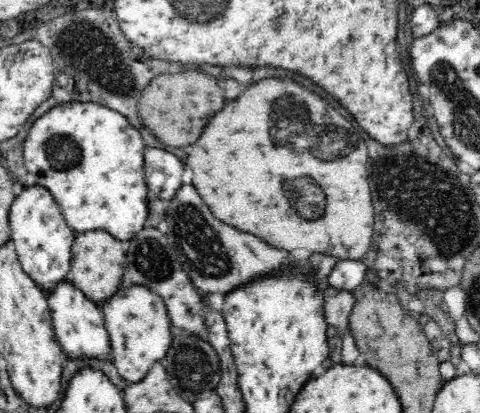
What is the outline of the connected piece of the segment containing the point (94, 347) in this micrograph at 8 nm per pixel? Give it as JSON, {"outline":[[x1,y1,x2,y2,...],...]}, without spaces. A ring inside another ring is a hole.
{"outline":[[71,280,59,284,53,292,48,293,48,307,50,321,54,330,54,337,61,345,63,352,71,360,112,360,111,339,104,325,104,316,100,306,87,298]]}

